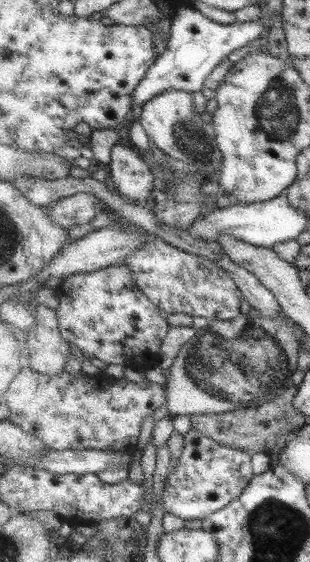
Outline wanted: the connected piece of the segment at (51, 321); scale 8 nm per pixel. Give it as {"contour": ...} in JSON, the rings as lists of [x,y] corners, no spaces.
{"contour":[[[40,305],[37,306],[36,316],[38,325],[28,334],[27,345],[31,355],[27,366],[50,377],[62,375],[74,355],[71,345],[62,335],[58,311]]]}

